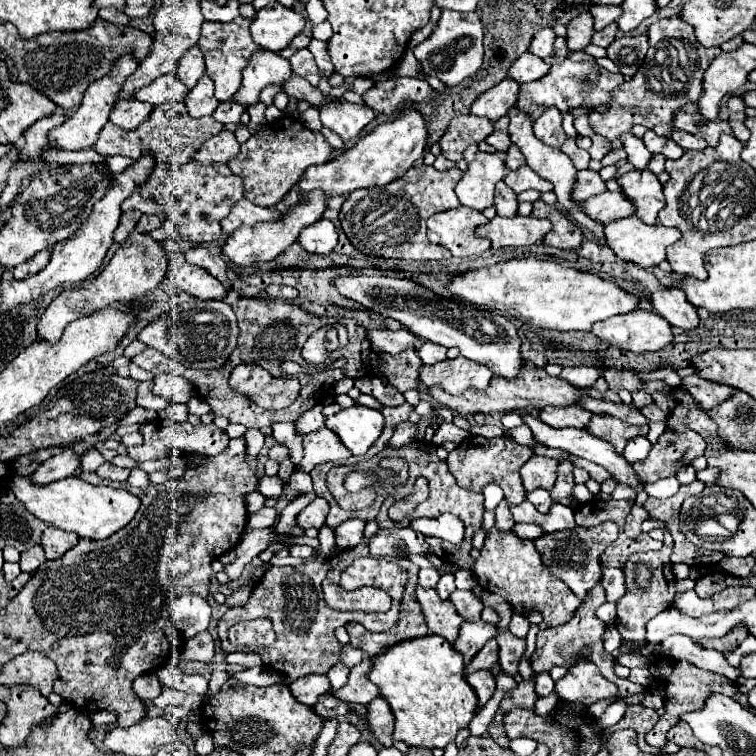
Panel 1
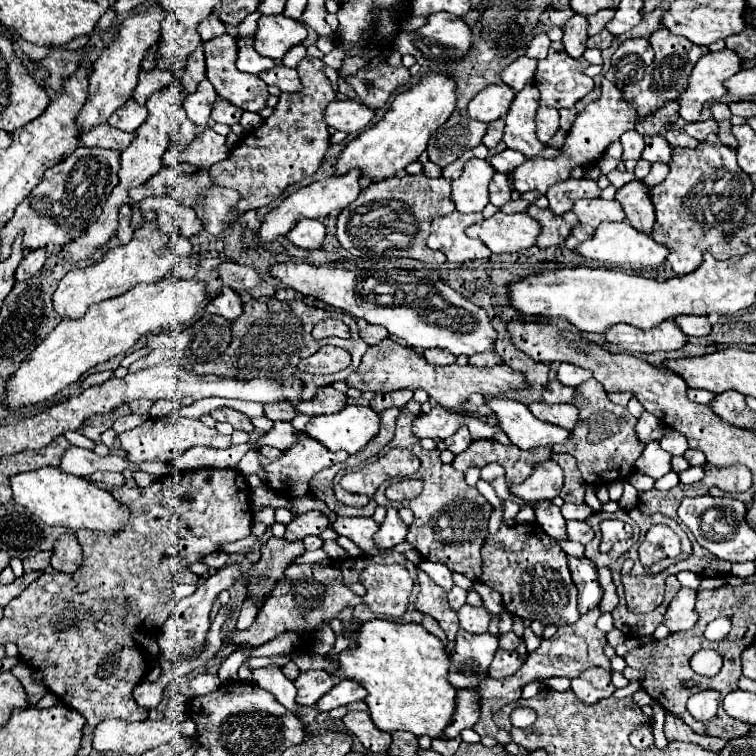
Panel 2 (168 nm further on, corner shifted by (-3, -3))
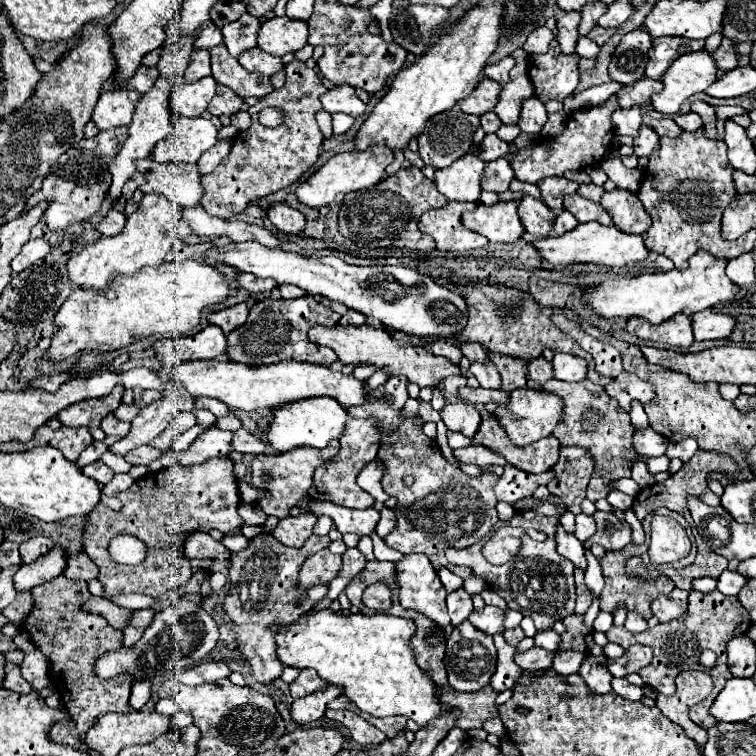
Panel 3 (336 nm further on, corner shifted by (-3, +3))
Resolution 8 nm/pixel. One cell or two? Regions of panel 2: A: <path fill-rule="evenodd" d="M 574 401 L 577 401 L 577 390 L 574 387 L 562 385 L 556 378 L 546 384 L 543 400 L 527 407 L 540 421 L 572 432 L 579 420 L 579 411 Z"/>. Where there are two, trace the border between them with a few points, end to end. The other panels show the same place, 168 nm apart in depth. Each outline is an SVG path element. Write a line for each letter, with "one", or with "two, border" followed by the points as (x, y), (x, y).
A: two, border (542, 400), (550, 403), (573, 404)

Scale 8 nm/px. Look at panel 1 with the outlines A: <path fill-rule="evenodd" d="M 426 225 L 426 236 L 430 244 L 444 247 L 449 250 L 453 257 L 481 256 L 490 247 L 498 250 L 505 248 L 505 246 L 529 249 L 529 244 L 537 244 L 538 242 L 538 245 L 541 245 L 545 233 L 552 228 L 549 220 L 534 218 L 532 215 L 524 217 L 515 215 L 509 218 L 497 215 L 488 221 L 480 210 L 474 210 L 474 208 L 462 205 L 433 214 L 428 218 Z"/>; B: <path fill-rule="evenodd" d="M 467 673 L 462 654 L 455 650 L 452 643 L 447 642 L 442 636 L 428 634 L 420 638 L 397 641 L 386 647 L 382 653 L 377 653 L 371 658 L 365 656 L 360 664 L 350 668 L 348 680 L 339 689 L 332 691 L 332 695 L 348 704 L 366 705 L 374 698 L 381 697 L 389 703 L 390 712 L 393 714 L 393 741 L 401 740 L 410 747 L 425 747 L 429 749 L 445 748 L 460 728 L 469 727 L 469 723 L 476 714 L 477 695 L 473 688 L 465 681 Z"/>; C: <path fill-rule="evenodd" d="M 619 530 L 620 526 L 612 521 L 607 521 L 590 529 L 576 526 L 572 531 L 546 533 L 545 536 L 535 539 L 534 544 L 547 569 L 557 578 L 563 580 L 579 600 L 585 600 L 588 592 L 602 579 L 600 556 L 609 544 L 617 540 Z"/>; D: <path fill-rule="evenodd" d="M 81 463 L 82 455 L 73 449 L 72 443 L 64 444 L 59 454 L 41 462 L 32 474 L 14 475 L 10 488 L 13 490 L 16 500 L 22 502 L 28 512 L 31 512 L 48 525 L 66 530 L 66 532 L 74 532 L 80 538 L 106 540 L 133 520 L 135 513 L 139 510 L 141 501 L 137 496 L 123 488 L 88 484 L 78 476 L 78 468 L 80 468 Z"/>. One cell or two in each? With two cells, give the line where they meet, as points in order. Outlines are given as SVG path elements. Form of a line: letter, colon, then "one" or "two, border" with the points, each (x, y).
A: two, border (487, 222), (481, 223), (474, 233), (484, 237), (490, 246)
B: two, border (371, 658), (369, 669), (365, 676), (377, 688), (378, 696)
C: one
D: two, border (32, 474), (30, 478), (39, 485), (61, 477), (77, 475)

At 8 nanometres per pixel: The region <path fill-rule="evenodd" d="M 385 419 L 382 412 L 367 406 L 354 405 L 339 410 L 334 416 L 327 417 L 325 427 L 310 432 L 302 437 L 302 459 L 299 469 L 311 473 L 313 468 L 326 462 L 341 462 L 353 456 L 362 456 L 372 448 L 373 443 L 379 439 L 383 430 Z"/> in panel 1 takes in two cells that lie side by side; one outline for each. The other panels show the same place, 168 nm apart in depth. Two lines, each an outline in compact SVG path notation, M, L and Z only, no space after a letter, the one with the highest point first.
M354 405L327 417L325 427L338 436L353 456L362 456L379 439L384 423L380 410Z
M324 427L321 430L310 432L302 437L302 459L299 469L302 472L311 473L313 468L325 464L326 462L341 462L351 457L351 451L341 443L337 435L329 431L329 428Z

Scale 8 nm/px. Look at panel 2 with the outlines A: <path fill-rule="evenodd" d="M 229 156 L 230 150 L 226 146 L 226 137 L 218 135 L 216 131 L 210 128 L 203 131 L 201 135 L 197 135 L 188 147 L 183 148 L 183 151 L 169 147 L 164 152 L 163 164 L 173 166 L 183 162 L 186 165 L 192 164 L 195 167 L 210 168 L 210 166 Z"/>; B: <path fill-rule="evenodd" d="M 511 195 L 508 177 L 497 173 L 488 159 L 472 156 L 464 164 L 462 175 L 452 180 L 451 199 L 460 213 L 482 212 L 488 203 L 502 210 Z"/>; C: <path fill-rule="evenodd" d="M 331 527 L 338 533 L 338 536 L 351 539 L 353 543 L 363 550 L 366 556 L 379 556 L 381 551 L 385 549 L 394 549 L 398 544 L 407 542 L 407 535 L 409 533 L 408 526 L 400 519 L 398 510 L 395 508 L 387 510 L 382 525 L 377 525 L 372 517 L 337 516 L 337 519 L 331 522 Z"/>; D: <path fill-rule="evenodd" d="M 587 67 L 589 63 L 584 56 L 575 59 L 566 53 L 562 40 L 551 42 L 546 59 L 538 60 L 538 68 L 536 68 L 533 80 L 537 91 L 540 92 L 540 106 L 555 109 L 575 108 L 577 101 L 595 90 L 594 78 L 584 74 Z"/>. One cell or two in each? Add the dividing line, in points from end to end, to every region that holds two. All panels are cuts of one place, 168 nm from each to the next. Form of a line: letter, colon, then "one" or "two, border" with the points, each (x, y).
A: one
B: two, border (496, 171), (488, 184), (489, 202)
C: two, border (379, 525), (373, 534), (372, 540), (381, 550)
D: one

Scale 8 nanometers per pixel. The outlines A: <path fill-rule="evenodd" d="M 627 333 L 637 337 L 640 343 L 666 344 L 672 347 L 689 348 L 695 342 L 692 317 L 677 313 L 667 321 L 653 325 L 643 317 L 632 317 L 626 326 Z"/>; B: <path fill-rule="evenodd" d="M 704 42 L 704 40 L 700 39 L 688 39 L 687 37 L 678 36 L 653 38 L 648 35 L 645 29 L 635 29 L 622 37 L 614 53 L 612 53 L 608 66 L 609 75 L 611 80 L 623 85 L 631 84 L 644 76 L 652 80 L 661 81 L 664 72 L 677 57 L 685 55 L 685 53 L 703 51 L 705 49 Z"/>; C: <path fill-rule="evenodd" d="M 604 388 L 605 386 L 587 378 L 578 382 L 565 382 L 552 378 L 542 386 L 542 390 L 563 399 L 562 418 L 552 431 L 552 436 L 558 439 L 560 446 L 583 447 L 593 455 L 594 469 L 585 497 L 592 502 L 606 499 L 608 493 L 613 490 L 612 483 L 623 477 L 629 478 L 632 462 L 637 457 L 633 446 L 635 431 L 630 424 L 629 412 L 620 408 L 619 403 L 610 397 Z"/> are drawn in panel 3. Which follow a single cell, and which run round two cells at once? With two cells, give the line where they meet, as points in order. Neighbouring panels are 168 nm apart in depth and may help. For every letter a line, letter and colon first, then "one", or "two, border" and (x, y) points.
A: one
B: two, border (653, 38), (648, 49), (648, 58), (644, 70), (645, 75)
C: one

